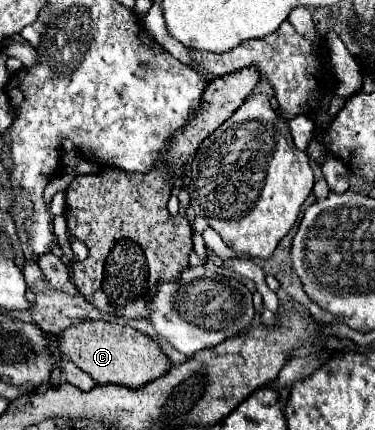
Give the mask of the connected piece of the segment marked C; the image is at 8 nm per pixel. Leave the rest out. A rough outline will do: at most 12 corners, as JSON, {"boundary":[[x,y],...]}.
{"boundary":[[87,320],[57,338],[97,384],[141,388],[171,366],[131,326]]}

